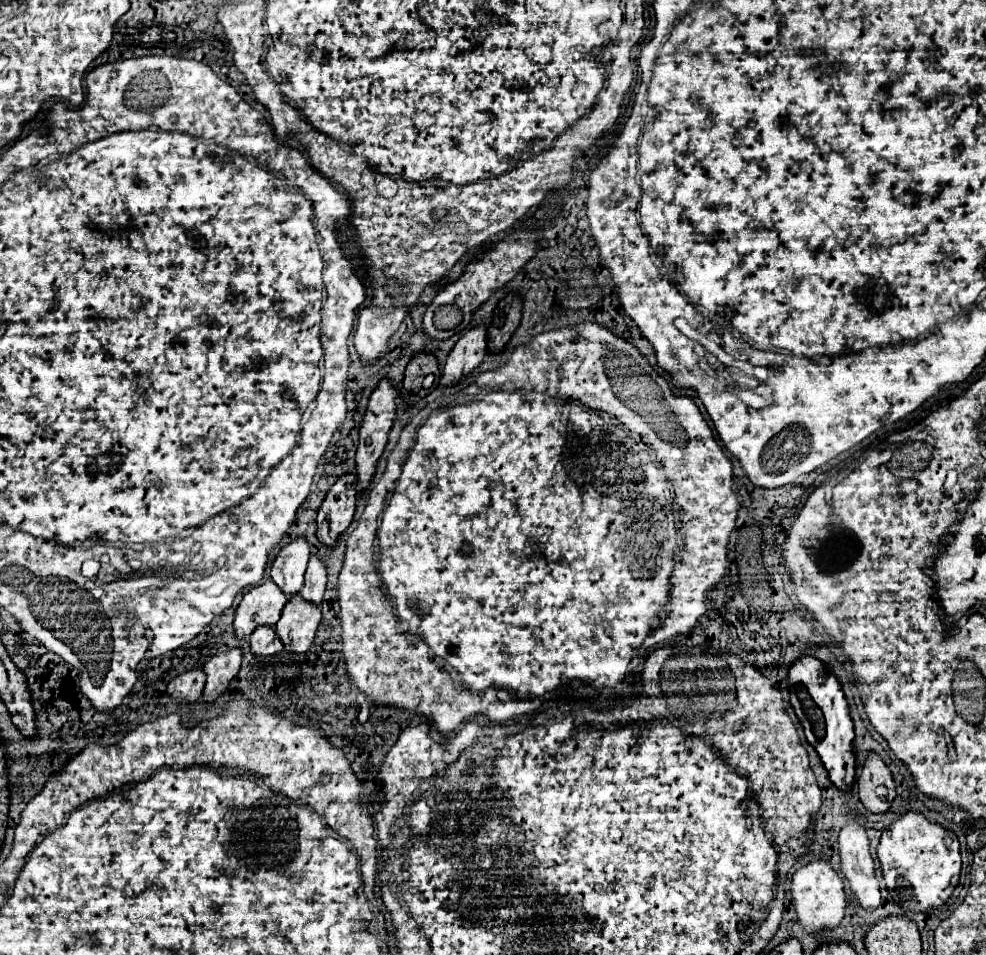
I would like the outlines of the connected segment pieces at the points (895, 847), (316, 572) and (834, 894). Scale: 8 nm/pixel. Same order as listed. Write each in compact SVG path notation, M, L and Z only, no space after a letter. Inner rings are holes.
M908 810L894 820L880 838L878 860L890 896L906 908L926 910L944 904L960 878L960 850L954 832L930 822L922 812ZM944 836L952 836L952 844L946 846ZM908 882L908 884L906 884Z
M312 554L308 568L306 568L304 586L302 586L300 594L304 600L310 600L314 604L322 604L324 590L326 590L326 564L320 556Z
M818 858L802 868L798 868L792 876L792 900L796 906L798 920L804 924L806 932L816 932L820 928L834 928L840 924L846 908L846 892L844 880L832 868L828 858Z

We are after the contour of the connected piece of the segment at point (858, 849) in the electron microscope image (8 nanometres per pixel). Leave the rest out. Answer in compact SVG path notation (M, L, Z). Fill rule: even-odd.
M848 820L838 836L840 870L848 878L850 888L860 906L872 910L880 904L880 884L870 854L870 838L866 828L856 820Z

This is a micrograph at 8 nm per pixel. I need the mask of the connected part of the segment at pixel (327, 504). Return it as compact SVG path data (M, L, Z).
M356 474L338 476L336 484L326 494L318 518L316 538L326 546L334 546L338 536L350 526L356 508Z

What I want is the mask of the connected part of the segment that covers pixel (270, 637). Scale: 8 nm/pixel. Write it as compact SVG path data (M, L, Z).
M258 626L250 634L250 648L262 662L270 662L274 654L282 652L282 642L274 626Z

